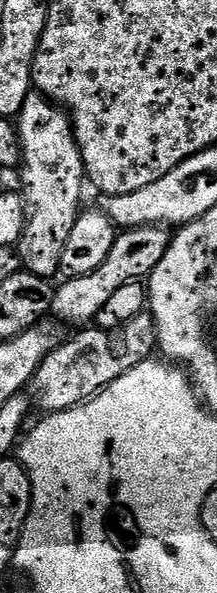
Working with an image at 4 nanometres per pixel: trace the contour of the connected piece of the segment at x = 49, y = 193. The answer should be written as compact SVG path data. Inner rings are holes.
M31 93L23 103L22 111L16 116L18 145L22 149L20 172L22 171L22 188L20 194L26 205L26 224L16 244L16 250L23 268L36 277L48 280L55 278L54 274L62 271L64 245L68 245L68 236L72 234L72 225L76 225L82 203L82 190L88 187L86 166L78 143L74 139L74 125L69 115L57 103L51 103L43 95Z

